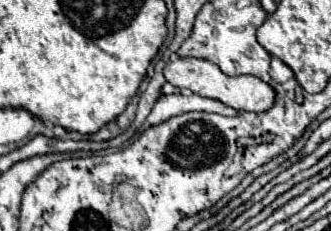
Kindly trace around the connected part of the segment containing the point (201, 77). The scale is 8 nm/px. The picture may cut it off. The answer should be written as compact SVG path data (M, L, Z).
M173 58L165 68L163 76L167 82L171 82L177 88L189 88L195 94L207 96L207 98L217 98L223 104L235 108L235 110L249 110L249 112L265 112L275 104L275 88L261 80L259 76L227 76L219 70L217 64L201 58Z

